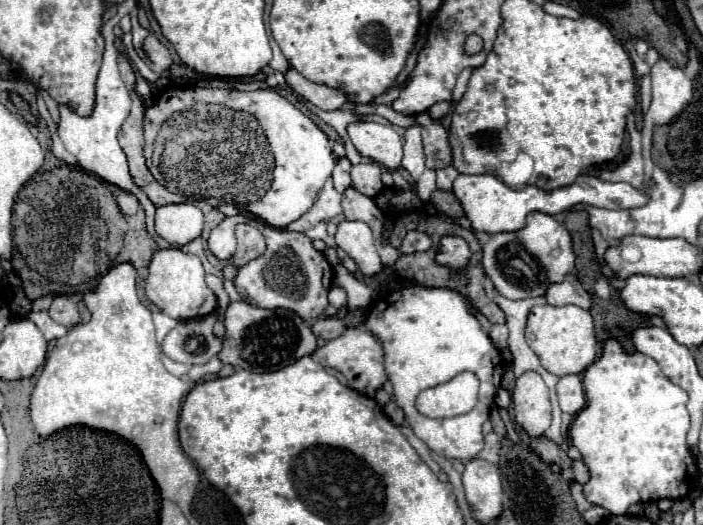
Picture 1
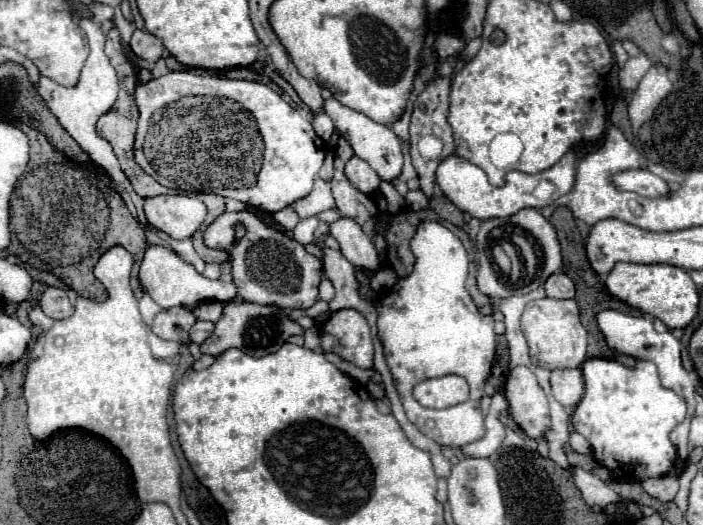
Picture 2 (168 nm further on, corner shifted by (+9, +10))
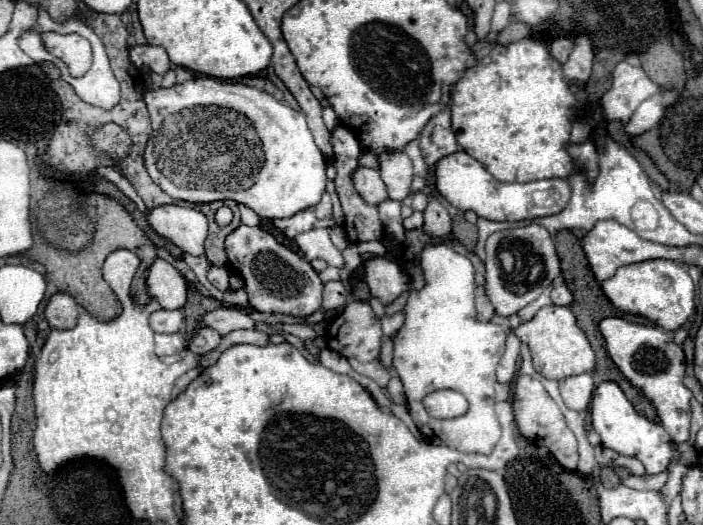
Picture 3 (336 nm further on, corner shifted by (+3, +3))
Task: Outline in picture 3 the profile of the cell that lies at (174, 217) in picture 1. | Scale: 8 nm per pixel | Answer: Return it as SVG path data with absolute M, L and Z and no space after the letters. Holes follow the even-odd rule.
M160 205L148 215L150 227L190 255L204 255L208 219L202 211L182 205Z

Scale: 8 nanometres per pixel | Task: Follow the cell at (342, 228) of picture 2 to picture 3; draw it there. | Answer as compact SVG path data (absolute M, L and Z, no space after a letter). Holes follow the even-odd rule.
M372 255L364 259L364 271L372 295L378 297L384 305L394 301L402 291L408 289L408 275L398 263L390 259Z

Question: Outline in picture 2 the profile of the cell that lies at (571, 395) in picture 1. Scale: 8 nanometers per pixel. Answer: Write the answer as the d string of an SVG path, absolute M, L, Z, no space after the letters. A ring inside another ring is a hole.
M552 370L552 394L562 406L576 406L584 394L582 370Z

